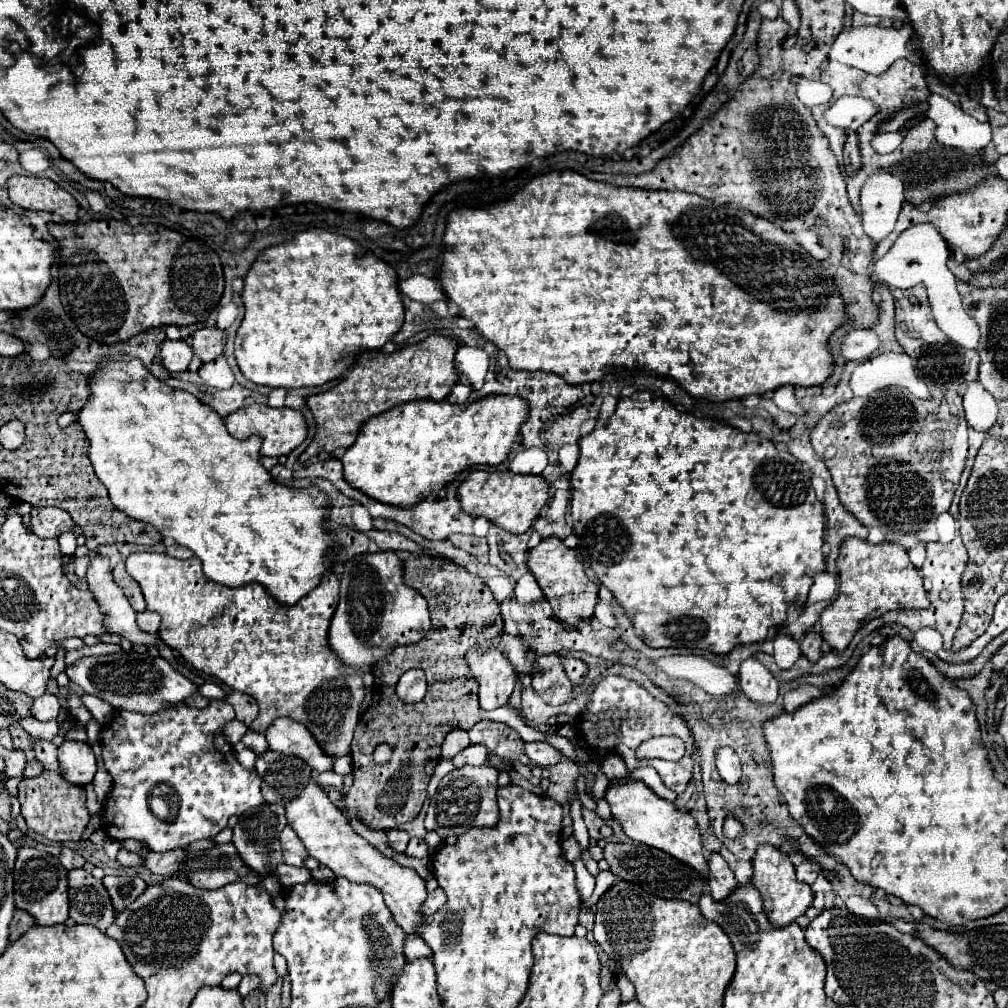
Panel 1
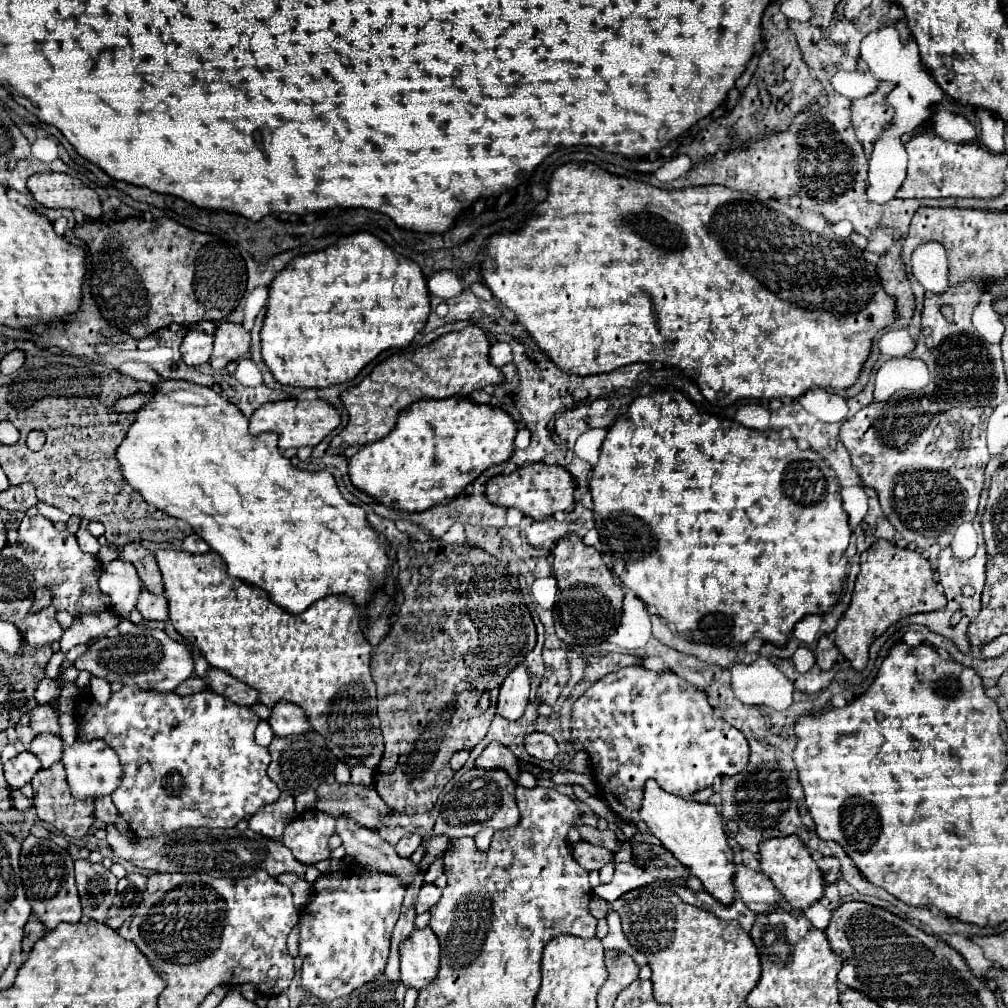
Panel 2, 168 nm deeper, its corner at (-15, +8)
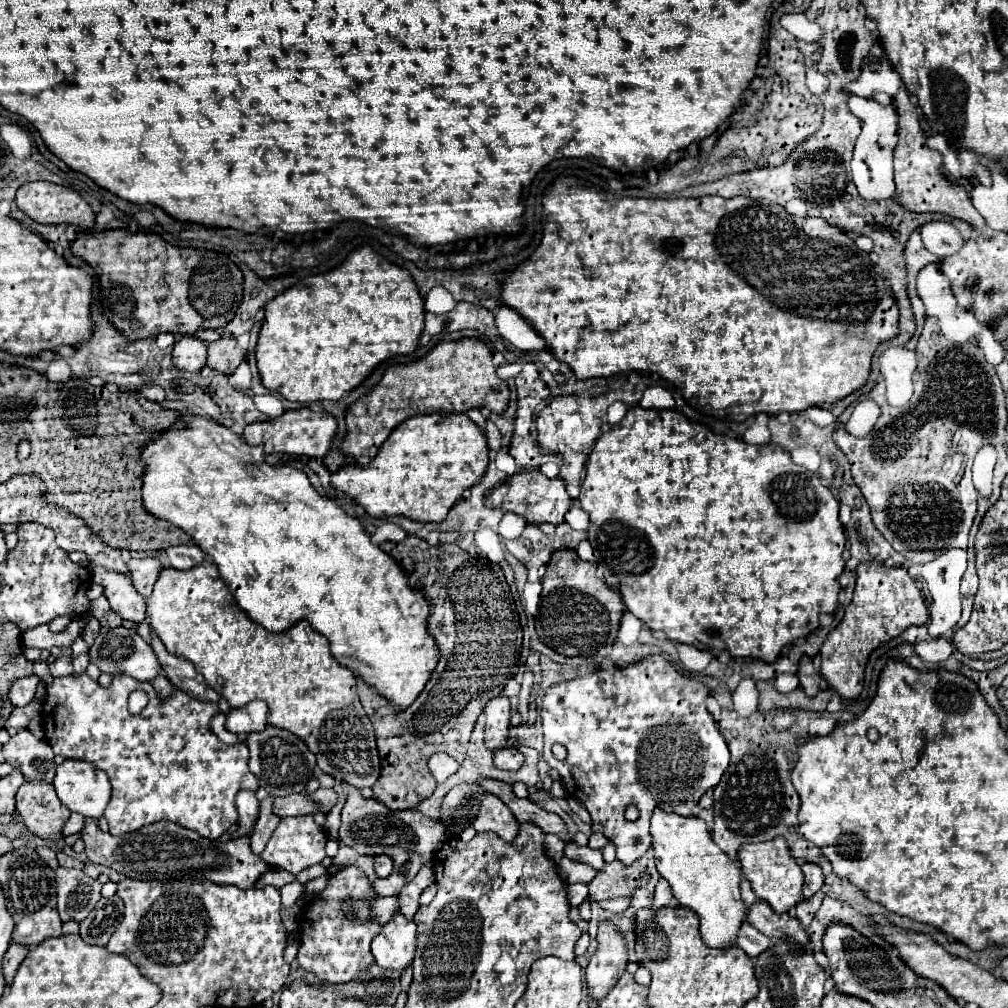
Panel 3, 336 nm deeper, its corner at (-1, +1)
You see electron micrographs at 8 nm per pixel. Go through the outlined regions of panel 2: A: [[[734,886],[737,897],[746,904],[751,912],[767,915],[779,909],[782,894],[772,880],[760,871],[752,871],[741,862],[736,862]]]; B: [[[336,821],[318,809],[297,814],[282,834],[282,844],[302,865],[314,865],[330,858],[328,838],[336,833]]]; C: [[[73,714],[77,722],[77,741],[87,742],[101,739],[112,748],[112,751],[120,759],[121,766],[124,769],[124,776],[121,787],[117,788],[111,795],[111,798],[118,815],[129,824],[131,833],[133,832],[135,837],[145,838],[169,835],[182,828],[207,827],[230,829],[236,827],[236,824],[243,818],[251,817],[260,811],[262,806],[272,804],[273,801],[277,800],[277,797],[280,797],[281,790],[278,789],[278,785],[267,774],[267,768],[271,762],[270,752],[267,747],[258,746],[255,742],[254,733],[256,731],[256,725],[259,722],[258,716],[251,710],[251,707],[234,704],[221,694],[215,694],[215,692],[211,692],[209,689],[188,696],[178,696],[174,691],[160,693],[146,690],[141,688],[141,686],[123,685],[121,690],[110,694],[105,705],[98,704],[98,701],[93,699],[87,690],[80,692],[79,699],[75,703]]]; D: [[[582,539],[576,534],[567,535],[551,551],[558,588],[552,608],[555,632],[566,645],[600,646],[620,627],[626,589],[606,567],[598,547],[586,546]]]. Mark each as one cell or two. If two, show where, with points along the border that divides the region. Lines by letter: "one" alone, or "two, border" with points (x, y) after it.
A: one
B: one
C: one
D: one

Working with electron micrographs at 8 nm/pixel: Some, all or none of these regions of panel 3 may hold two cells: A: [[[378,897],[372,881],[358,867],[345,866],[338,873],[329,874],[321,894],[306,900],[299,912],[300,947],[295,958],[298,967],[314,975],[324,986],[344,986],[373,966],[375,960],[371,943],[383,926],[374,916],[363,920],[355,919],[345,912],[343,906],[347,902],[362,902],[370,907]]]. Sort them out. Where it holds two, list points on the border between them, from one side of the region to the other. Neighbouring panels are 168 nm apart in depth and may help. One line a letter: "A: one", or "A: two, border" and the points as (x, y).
A: one

